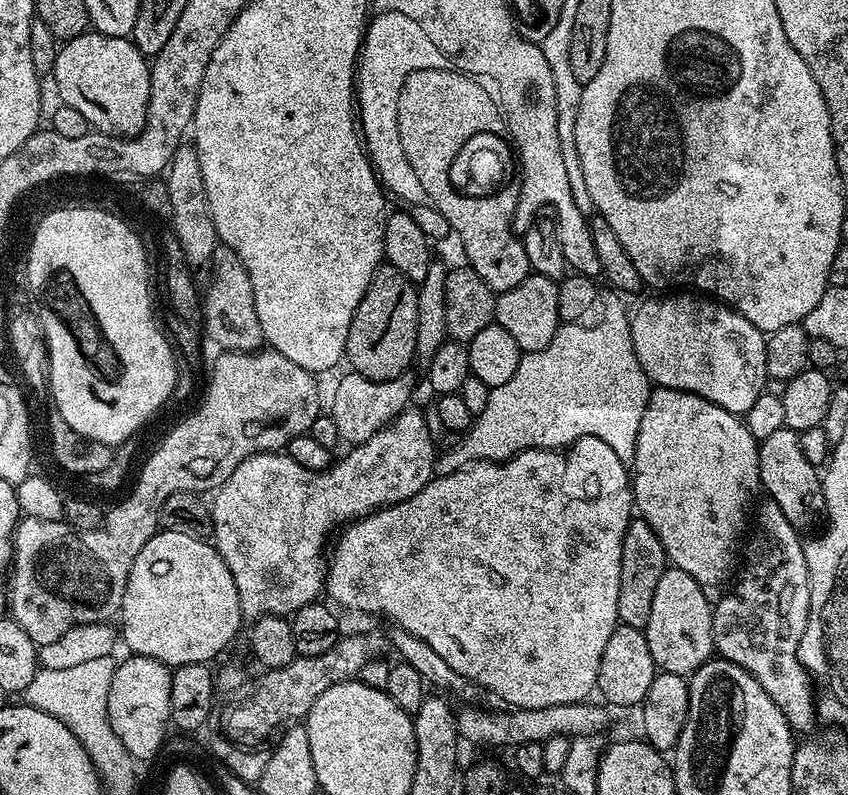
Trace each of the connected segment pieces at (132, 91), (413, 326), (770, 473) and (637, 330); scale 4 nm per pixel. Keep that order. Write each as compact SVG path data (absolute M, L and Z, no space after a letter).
M89 30L73 40L65 40L56 54L54 77L67 107L78 110L82 118L98 133L108 136L131 137L139 135L147 122L147 104L150 102L150 64L127 36L110 37Z
M381 263L368 284L360 305L350 322L348 341L344 347L351 371L371 380L393 380L409 371L412 359L418 356L417 285L408 280L390 263Z
M777 426L765 440L759 441L760 445L760 483L763 491L786 514L791 524L803 526L812 512L812 507L817 507L822 496L822 480L816 477L816 468L808 461L804 448L800 445L801 433L792 428Z
M668 294L665 300L648 300L631 317L632 345L636 351L642 370L653 385L661 388L677 388L683 392L693 392L716 404L722 410L743 417L756 404L756 399L764 392L764 384L769 383L766 370L765 333L750 323L741 312L725 306L712 298L695 300L692 294Z

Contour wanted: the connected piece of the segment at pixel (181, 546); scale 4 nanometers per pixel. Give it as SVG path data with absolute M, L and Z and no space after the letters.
M167 530L157 531L155 536L151 536L146 542L146 546L142 546L138 558L134 558L134 564L124 587L124 599L119 601L118 608L120 608L121 628L119 628L119 631L122 633L122 644L124 640L125 646L129 648L127 651L138 656L154 658L158 662L167 664L169 669L172 670L187 664L208 664L212 662L212 659L239 634L240 620L242 621L240 603L238 602L238 586L234 586L234 578L230 574L226 562L221 558L220 553L216 551L215 547L207 539L199 540L190 534L178 534Z

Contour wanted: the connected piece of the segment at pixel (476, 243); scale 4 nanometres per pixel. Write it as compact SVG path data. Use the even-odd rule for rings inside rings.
M414 66L414 74L410 74L410 70L406 72L398 86L400 106L392 120L399 123L404 152L408 152L416 176L420 176L424 188L428 188L428 196L440 204L440 212L460 212L456 224L460 224L460 233L464 232L459 243L468 255L467 263L482 282L488 281L484 272L492 272L492 280L496 280L492 291L499 294L518 286L530 274L524 241L514 231L508 212L488 212L488 204L480 204L480 196L464 195L455 190L450 170L453 157L475 135L501 131L502 113L493 93L484 92L485 85L479 79L459 70L451 71L426 66L424 74L424 66ZM464 212L476 212L476 224L468 224ZM496 272L500 272L500 276L496 276Z

